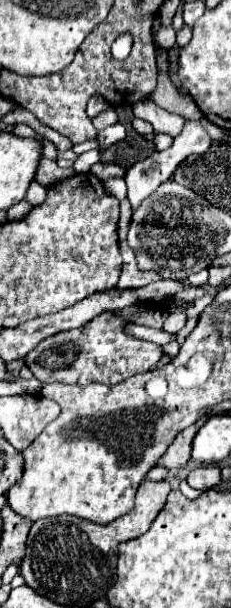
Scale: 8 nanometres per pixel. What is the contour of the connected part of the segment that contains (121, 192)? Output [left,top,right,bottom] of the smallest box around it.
[104,177,126,201]

